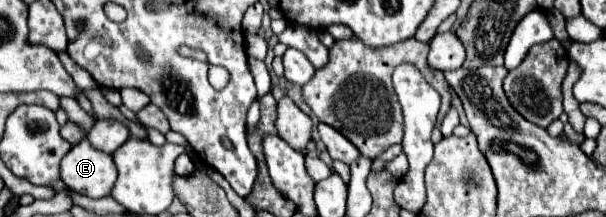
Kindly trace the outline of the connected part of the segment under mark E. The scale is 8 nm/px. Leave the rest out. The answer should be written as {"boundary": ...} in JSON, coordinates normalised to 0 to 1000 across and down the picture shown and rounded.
{"boundary":[[[137,636],[104,719],[101,829],[130,894],[170,912],[193,829],[193,774],[183,710],[153,682],[144,636]]]}

